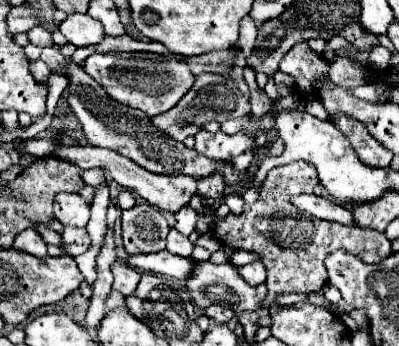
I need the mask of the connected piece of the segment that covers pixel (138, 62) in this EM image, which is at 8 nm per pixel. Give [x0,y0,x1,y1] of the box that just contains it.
[85,53,193,117]

